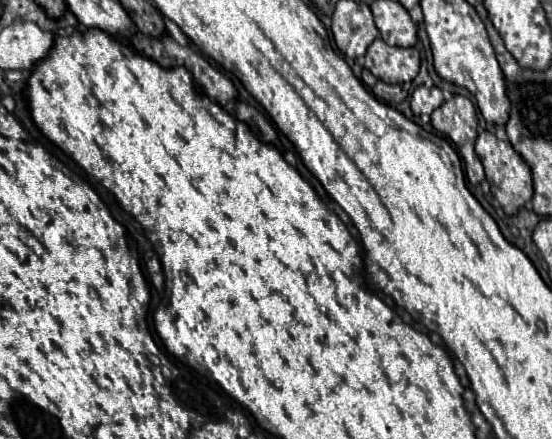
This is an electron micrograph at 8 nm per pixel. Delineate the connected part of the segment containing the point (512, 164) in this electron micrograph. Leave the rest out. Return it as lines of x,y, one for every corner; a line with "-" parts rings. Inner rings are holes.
481,131
477,135
477,143
475,143
475,153
481,159
483,167
485,167
485,177
491,185
491,193
495,195
495,199
501,203
503,211
507,215
517,213
523,205
527,205
533,197
533,179
531,179
531,169
529,165
521,159
519,153
515,153
515,149
511,147
511,143
497,139
491,131

